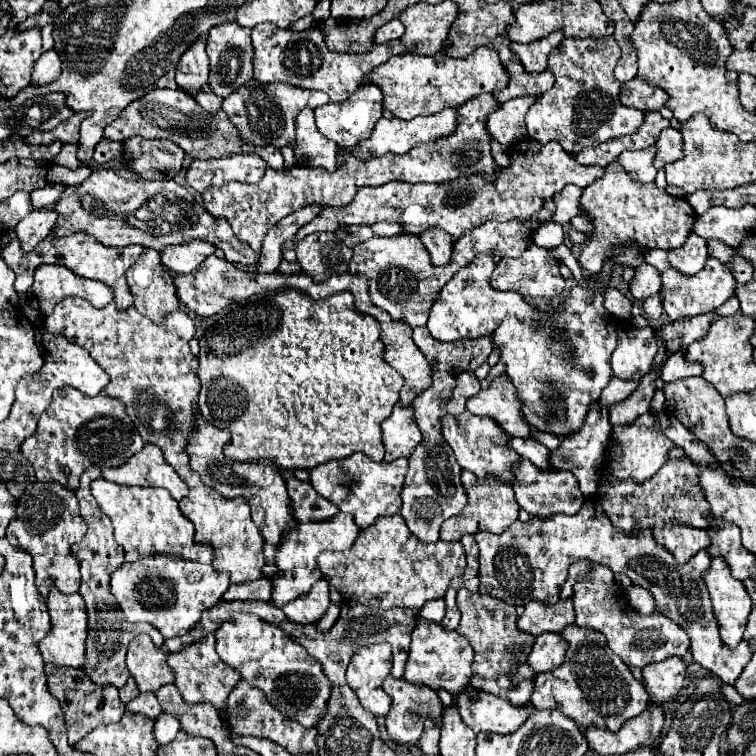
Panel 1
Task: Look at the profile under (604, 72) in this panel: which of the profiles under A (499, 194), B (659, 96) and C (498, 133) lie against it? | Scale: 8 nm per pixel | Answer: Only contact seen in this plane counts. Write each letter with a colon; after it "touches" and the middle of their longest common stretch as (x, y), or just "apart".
A: touches (551, 140)
B: touches (625, 104)
C: touches (525, 116)

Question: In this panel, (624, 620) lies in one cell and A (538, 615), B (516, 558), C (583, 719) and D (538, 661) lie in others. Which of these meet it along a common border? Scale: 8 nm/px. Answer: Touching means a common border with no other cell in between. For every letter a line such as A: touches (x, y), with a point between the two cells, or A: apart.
A: touches (574, 610)
B: touches (676, 624)
C: touches (606, 642)
D: apart

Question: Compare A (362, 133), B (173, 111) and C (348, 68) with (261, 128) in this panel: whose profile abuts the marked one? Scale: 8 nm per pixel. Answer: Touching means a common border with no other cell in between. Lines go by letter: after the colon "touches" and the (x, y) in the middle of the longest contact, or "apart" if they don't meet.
A: touches (321, 105)
B: touches (243, 140)
C: touches (294, 86)

